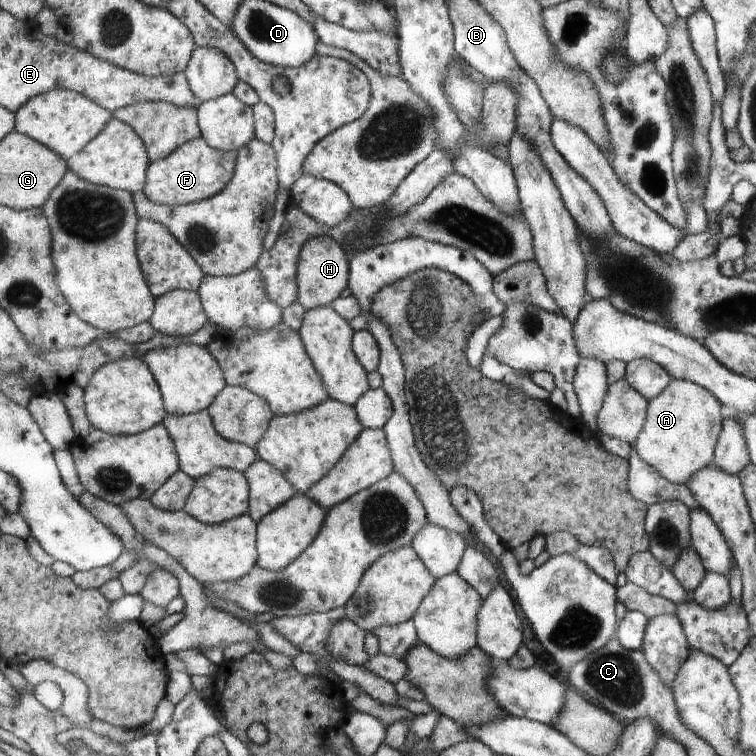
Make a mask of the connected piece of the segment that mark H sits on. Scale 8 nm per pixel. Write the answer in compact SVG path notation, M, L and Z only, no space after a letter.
M331 236L311 238L305 248L301 250L301 262L298 270L299 295L298 302L305 306L307 311L332 306L341 292L348 288L351 278L350 257L348 252L337 242L333 242Z

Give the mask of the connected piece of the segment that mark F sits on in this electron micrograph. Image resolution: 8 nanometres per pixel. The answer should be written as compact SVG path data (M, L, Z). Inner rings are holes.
M205 138L187 142L181 149L158 162L151 162L144 194L161 205L197 203L220 194L233 180L237 168L237 150L217 150Z

